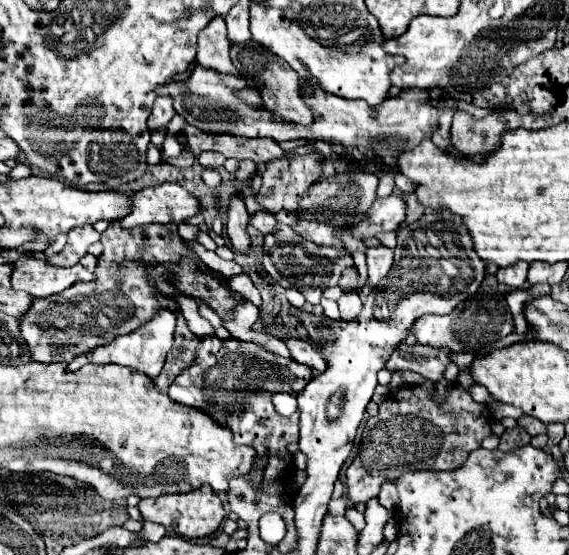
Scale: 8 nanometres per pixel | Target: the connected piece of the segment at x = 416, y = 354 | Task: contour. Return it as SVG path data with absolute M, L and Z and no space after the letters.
M400 344L396 352L388 358L388 364L384 364L388 370L410 370L422 374L426 380L438 382L442 380L444 366L448 364L448 350L436 350L430 346L408 346Z

